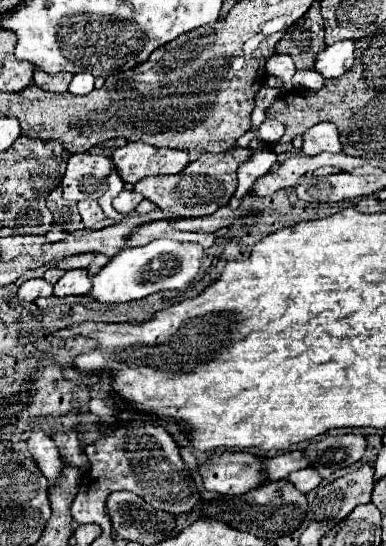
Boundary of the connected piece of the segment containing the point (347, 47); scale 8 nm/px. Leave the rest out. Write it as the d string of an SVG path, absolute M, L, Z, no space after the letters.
M338 41L334 45L324 47L316 55L316 63L312 69L330 79L342 75L352 65L354 65L354 41Z

